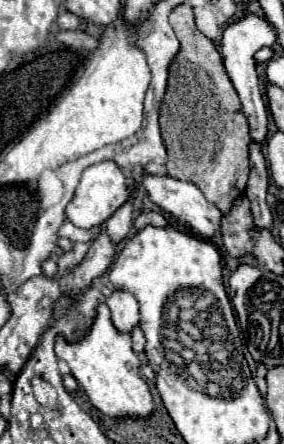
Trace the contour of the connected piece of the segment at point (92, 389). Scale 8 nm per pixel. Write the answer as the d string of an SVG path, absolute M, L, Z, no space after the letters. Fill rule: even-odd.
M108 305L98 307L98 317L90 333L80 343L66 343L58 337L56 357L70 367L70 373L88 395L90 403L112 419L148 419L154 415L154 399L140 373L140 359L132 351L132 333L116 331Z

